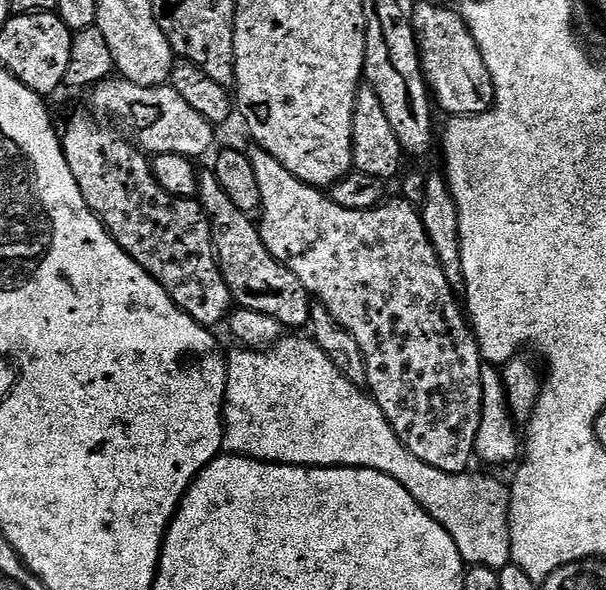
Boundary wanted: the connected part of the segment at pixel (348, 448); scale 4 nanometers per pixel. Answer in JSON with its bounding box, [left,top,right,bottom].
[223,336,513,571]

